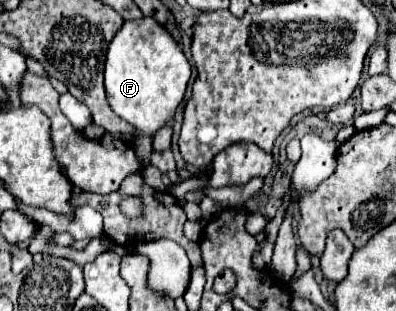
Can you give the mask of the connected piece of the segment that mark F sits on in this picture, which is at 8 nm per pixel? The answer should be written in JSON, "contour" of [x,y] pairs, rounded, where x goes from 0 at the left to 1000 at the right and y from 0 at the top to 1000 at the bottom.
{"contour":[[[384,58],[323,64],[278,135],[263,212],[263,277],[278,347],[338,412],[338,437],[389,437],[439,386],[465,322],[480,199],[455,141]]]}

